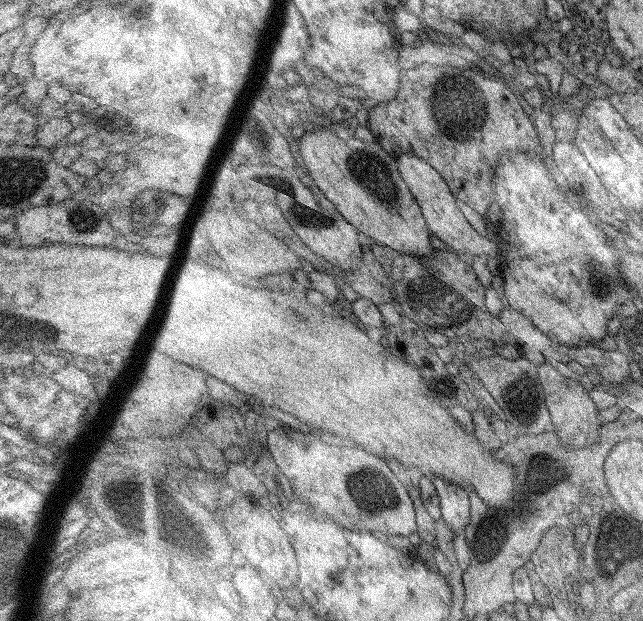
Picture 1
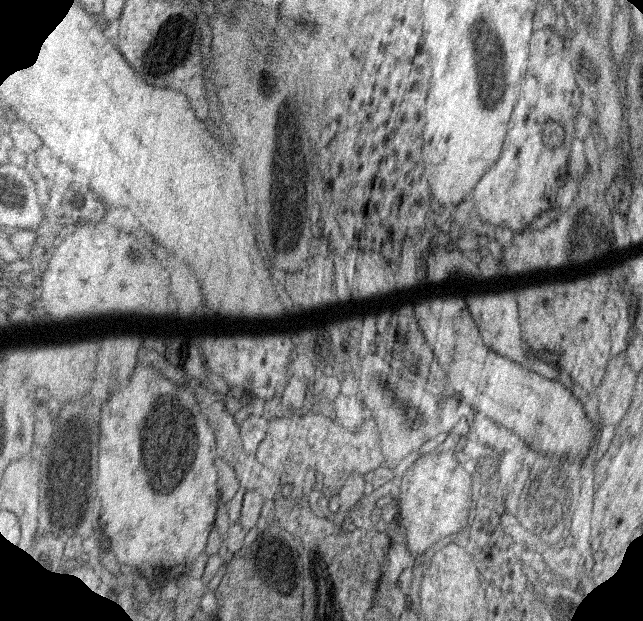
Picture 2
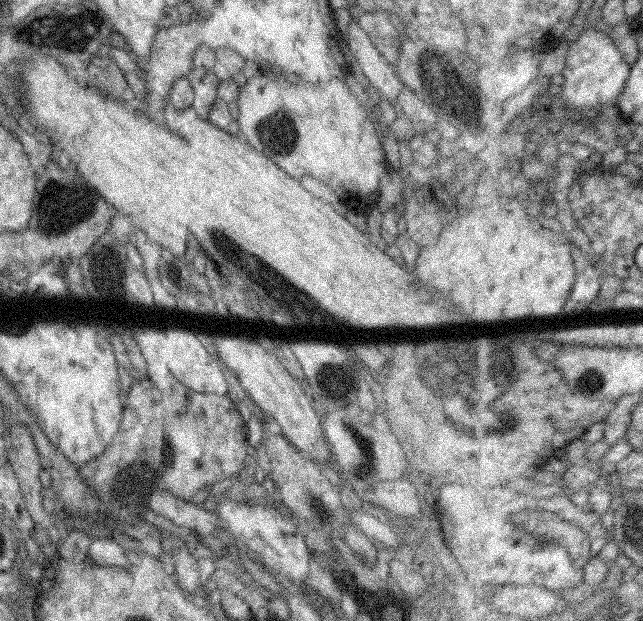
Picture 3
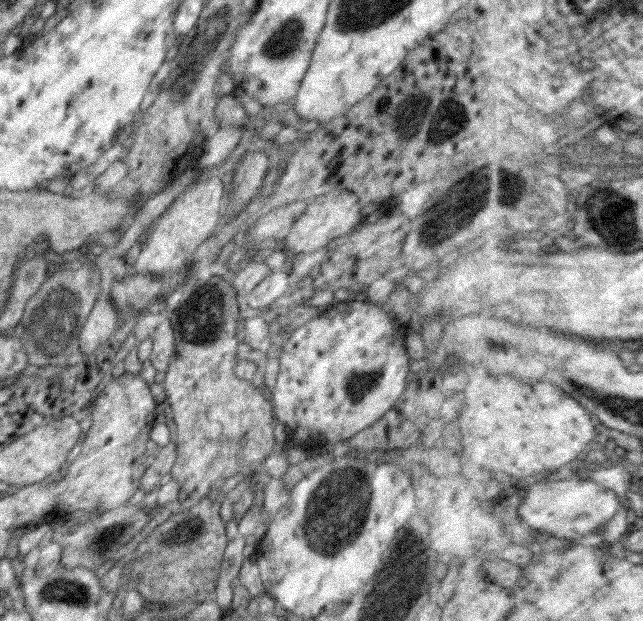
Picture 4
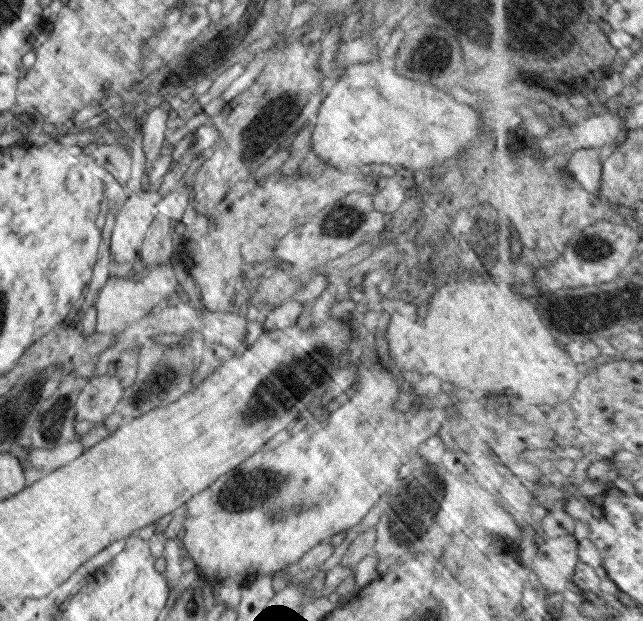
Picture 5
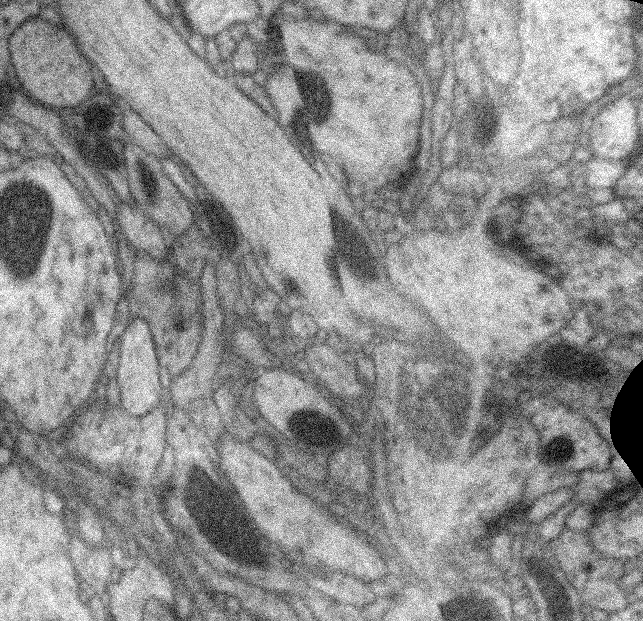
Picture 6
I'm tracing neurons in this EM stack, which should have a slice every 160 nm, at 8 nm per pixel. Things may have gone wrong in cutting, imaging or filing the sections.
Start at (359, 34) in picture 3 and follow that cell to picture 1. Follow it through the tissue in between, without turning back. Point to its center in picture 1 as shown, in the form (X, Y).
(261, 539)

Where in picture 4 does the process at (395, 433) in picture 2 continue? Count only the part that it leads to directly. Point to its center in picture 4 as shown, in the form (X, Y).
(162, 343)

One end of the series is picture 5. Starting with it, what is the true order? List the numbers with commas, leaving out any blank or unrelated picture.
5, 6, 3, 1, 2, 4

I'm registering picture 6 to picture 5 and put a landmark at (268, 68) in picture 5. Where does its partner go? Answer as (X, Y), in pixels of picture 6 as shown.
(173, 549)

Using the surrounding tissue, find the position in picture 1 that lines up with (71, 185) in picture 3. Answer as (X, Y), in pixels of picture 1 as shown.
(579, 484)

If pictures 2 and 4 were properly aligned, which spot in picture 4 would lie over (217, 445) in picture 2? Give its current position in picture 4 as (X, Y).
(287, 484)

